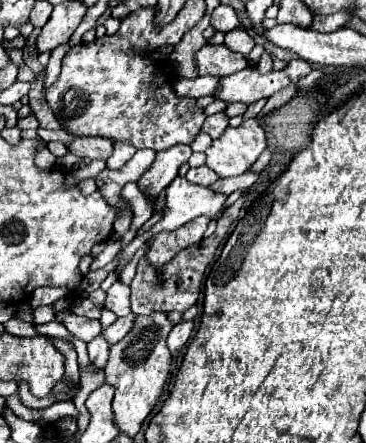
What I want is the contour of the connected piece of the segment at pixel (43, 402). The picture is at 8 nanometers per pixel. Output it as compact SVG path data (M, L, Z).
M18 381L17 384L19 386L18 395L26 407L32 409L43 409L48 408L54 400L52 400L52 396L46 396L42 399L36 398L34 395L31 394L29 387L26 383Z

